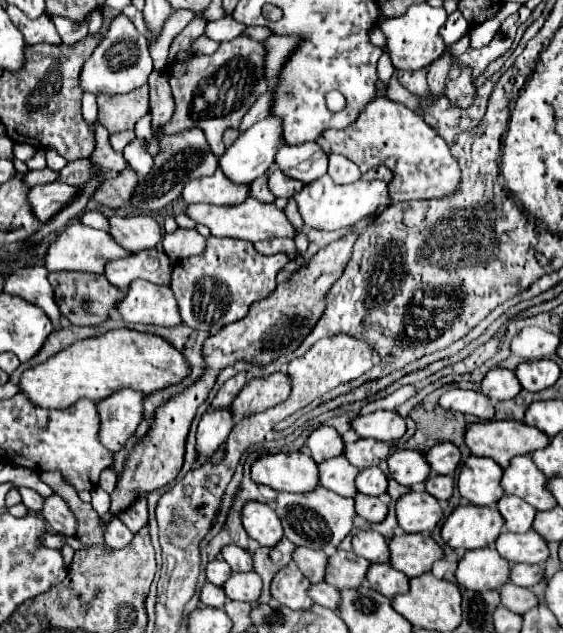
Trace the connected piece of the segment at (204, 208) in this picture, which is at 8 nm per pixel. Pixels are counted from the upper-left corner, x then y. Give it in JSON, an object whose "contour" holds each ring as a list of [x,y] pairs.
{"contour":[[[247,198],[241,204],[235,206],[213,206],[213,204],[189,204],[185,208],[185,214],[195,220],[197,224],[203,224],[211,230],[213,236],[227,236],[227,238],[241,238],[241,240],[249,240],[249,242],[257,242],[257,240],[267,240],[267,238],[275,238],[275,236],[289,236],[293,238],[295,230],[289,224],[289,220],[285,218],[283,210],[279,210],[275,204],[263,204],[255,198]]]}

